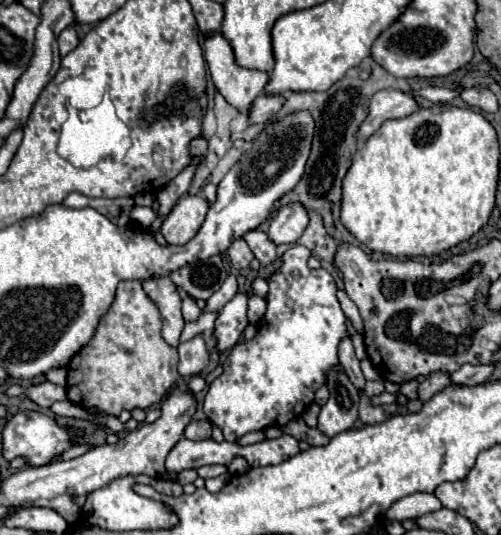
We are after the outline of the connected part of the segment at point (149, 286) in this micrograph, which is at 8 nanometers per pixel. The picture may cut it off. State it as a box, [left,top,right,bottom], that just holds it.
[144,277,184,347]

